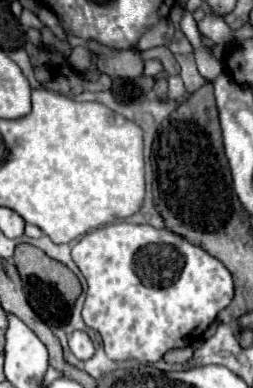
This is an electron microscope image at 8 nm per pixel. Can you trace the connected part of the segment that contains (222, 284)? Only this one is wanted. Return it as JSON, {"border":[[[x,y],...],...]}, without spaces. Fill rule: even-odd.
{"border":[[[128,222],[110,224],[110,226],[104,226],[104,228],[98,228],[98,230],[86,234],[82,240],[78,240],[74,244],[74,248],[72,248],[72,258],[74,258],[76,266],[80,268],[80,272],[84,274],[86,282],[88,282],[88,296],[86,296],[86,302],[84,302],[82,318],[86,322],[86,326],[100,332],[100,336],[104,340],[104,350],[106,350],[108,358],[112,358],[112,360],[130,360],[130,358],[134,358],[134,360],[140,360],[140,362],[158,362],[168,350],[184,348],[184,346],[196,342],[204,334],[204,330],[216,320],[218,312],[224,310],[230,304],[232,294],[234,294],[232,276],[230,276],[230,272],[226,270],[226,266],[220,260],[216,260],[214,256],[210,256],[200,246],[190,244],[188,240],[184,240],[182,236],[178,236],[178,234],[166,230],[166,228],[158,230],[158,228],[152,228],[148,224],[128,224]]]}

